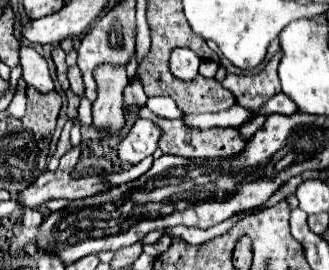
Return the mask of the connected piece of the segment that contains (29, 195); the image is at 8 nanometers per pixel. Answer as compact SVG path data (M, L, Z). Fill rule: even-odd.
M72 148L68 154L62 156L56 172L42 172L30 188L18 194L18 202L22 208L38 208L54 198L78 200L92 196L96 192L106 190L106 182L100 176L86 176L86 178L72 178L70 175L80 156L80 148Z

